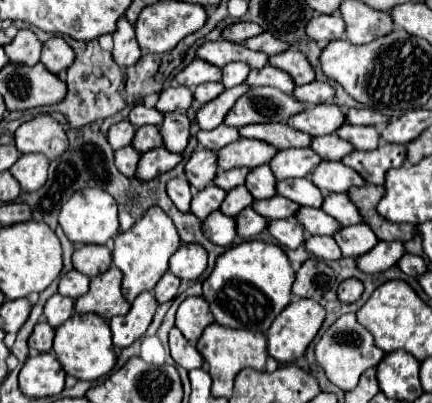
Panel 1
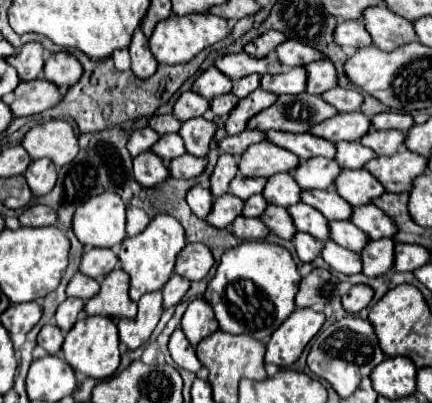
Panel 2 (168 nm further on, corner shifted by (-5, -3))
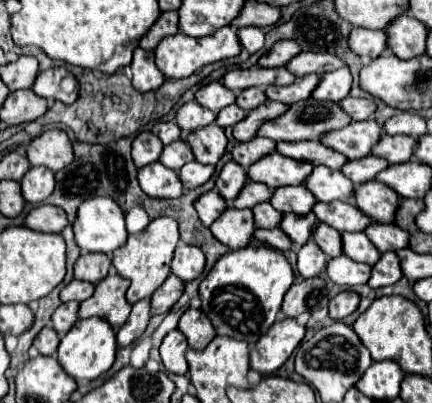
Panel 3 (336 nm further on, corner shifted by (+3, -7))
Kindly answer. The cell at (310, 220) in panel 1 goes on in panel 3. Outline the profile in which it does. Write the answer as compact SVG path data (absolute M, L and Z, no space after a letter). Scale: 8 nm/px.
M342 233L342 247L346 257L360 263L374 265L380 257L380 251L370 243L364 233Z

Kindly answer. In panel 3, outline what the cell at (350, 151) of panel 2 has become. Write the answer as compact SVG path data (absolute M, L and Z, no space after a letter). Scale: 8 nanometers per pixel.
M368 155L366 159L352 159L352 161L348 161L348 165L344 165L340 171L348 179L352 179L354 185L358 185L358 183L372 181L376 177L376 173L380 173L386 167L388 167L388 161L386 159Z

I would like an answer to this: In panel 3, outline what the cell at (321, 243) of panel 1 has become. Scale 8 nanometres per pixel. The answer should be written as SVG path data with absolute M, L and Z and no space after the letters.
M338 255L328 259L326 273L336 285L362 285L368 281L370 269L372 269L370 265L356 263L346 255Z

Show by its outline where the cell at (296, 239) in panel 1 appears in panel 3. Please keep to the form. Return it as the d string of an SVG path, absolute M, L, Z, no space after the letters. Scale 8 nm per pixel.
M308 241L298 251L298 271L304 279L316 277L324 271L328 257L320 251L320 247L314 241Z

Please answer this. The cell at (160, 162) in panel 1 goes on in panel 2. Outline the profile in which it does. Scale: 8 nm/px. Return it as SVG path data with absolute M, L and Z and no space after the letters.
M186 153L180 159L170 161L170 171L172 171L172 177L176 179L192 179L192 177L198 177L206 169L206 165L208 165L208 159L200 159Z

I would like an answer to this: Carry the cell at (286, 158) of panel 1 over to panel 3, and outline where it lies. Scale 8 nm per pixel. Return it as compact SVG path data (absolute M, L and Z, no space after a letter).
M314 167L312 175L304 181L304 187L316 195L318 201L330 203L330 201L350 201L354 183L344 177L340 171L332 171L328 167Z

